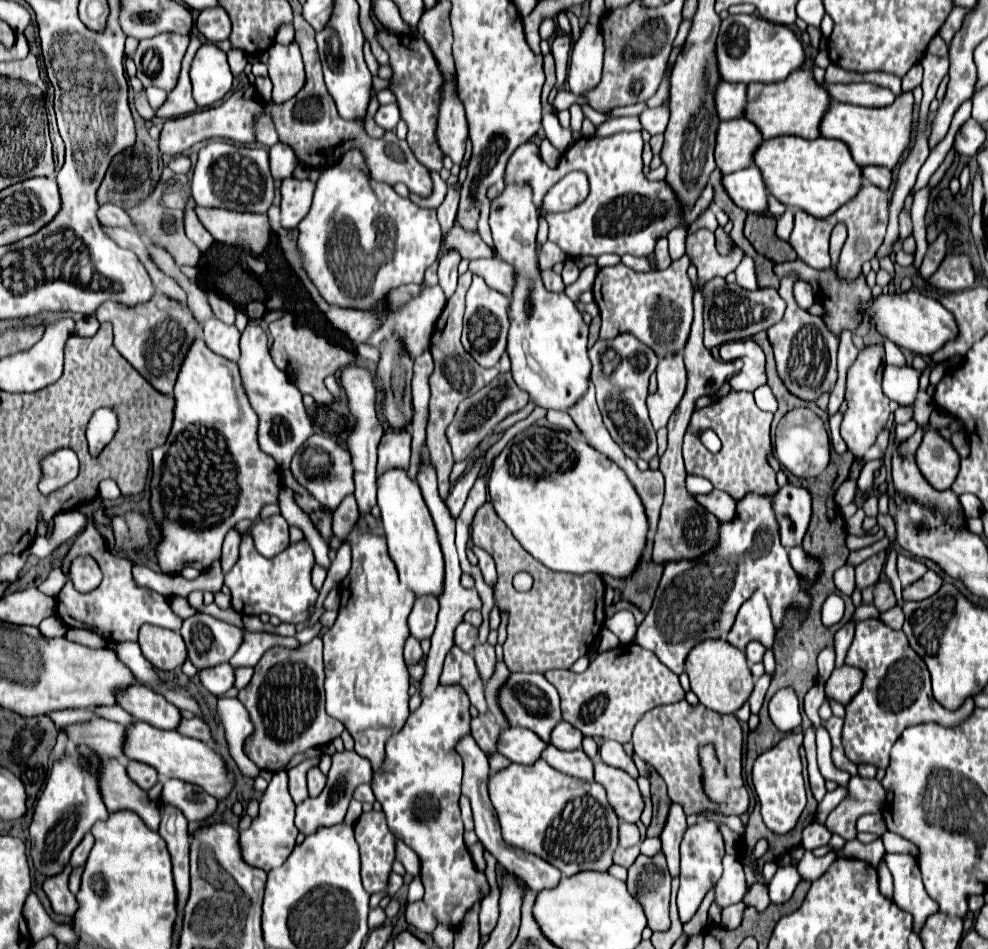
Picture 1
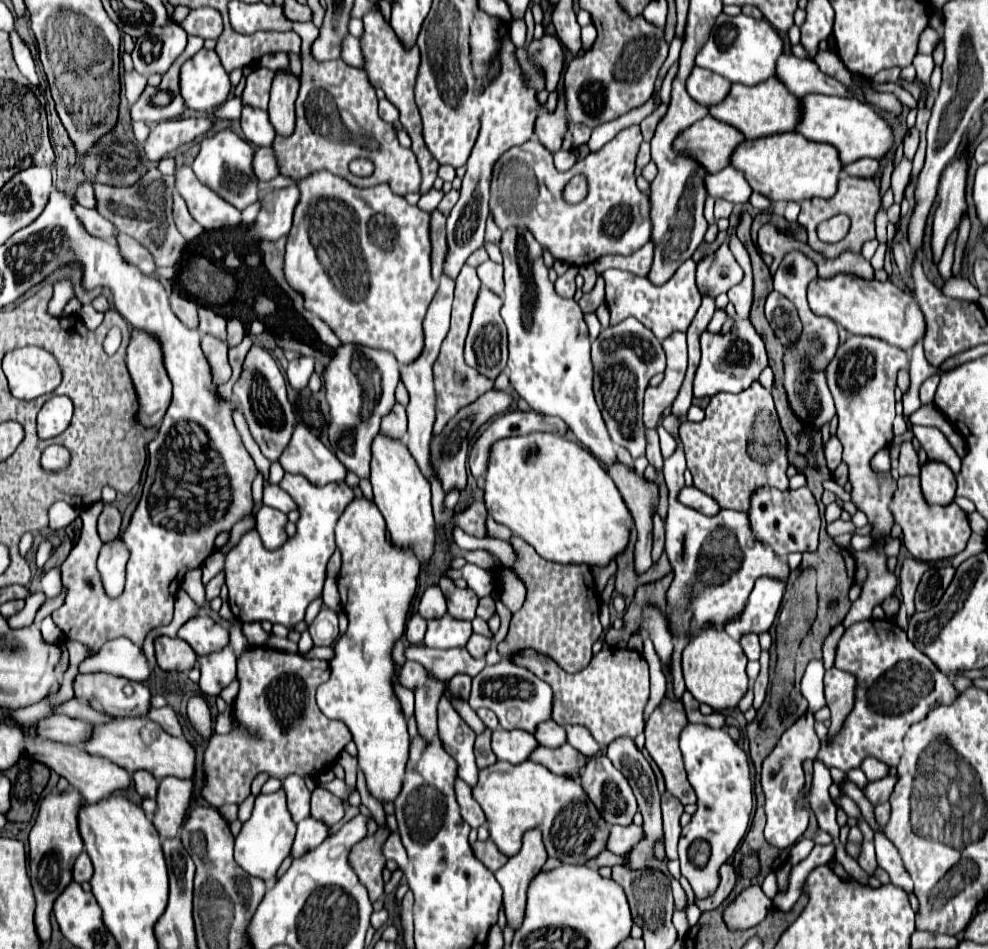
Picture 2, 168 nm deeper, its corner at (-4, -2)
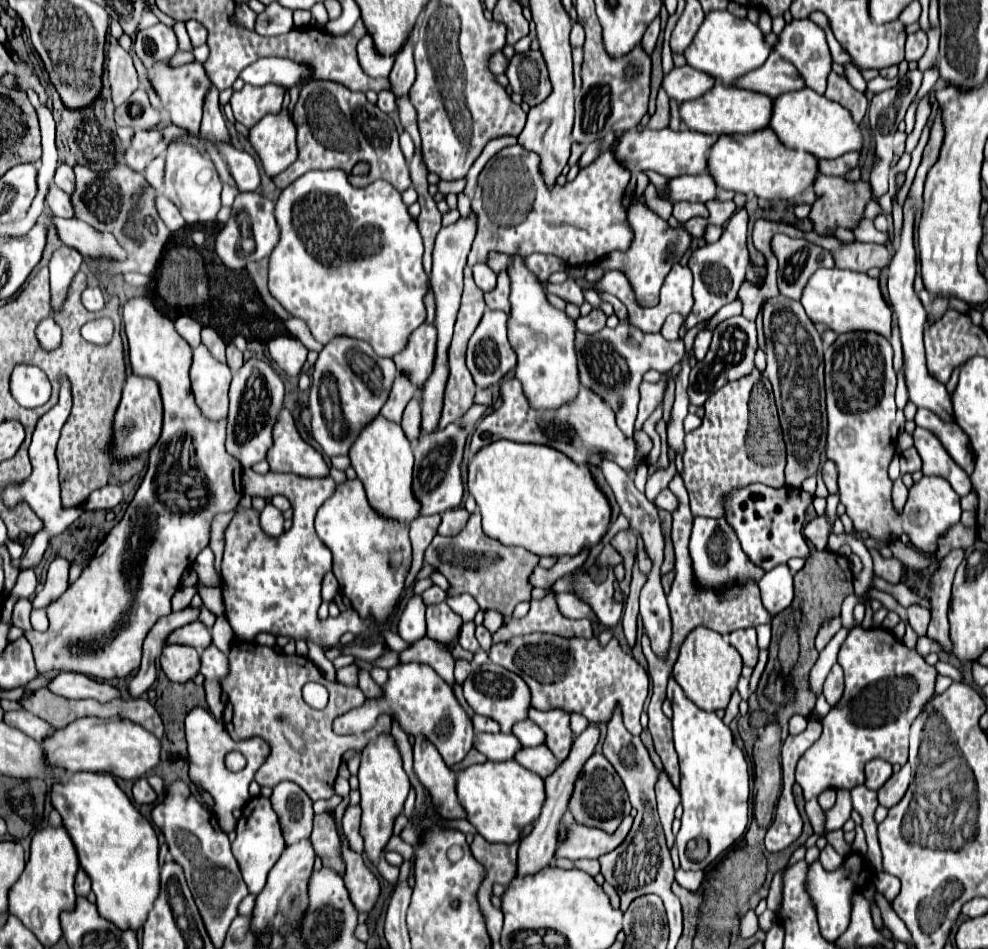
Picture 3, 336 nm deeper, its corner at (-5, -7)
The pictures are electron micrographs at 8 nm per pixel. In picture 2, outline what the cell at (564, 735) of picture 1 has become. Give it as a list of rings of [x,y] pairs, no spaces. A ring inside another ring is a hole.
[[[545,720],[537,726],[535,730],[535,740],[547,748],[557,748],[559,744],[565,744],[565,728],[551,722],[551,720]]]

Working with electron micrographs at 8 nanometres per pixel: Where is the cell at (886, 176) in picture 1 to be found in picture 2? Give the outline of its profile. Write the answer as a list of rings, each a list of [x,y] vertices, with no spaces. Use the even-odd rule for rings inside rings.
[[[859,158],[851,164],[843,164],[843,172],[849,176],[859,176],[859,178],[873,178],[879,174],[879,164],[873,158]]]

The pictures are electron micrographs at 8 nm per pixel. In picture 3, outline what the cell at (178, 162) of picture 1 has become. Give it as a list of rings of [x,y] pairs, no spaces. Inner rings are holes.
[[[164,155],[156,157],[148,167],[146,167],[146,181],[156,187],[156,189],[162,189],[164,187]]]

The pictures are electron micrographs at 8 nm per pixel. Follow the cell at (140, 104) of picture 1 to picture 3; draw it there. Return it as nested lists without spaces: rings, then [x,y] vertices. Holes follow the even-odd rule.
[[[108,45],[106,73],[108,73],[108,79],[112,83],[112,101],[118,107],[120,103],[126,103],[130,99],[130,95],[140,85],[130,53],[126,53],[118,45]]]

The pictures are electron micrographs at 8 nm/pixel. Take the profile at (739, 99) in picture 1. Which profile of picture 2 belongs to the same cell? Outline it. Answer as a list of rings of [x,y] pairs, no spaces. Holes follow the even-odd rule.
[[[693,66],[691,74],[685,82],[687,94],[703,106],[713,106],[715,102],[721,102],[727,96],[729,86],[731,84],[725,78],[721,78],[719,74],[711,72],[711,70],[699,68],[699,66]]]

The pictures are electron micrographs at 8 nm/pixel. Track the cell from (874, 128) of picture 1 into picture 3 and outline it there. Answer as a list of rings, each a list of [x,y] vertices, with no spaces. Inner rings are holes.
[[[808,87],[802,91],[784,93],[774,99],[770,129],[774,129],[774,133],[786,147],[802,149],[816,155],[818,159],[838,159],[848,151],[862,151],[864,147],[860,125],[854,121],[852,113],[840,103],[830,101]]]

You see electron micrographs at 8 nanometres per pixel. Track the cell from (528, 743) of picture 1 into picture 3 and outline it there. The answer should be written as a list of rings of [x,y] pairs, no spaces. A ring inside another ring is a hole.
[[[476,733],[474,747],[480,753],[484,753],[490,761],[510,761],[510,759],[514,759],[516,751],[522,749],[522,743],[514,735]]]

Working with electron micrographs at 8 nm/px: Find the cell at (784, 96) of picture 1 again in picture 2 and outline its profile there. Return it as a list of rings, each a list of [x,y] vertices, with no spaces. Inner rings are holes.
[[[767,78],[755,86],[733,84],[723,102],[709,106],[709,116],[735,126],[745,138],[761,138],[779,132],[793,132],[795,118],[799,118],[799,100],[793,94],[783,90],[783,84],[777,78]]]

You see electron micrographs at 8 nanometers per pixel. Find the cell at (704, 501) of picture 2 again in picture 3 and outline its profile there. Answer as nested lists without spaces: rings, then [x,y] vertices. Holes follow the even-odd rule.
[[[664,489],[664,491],[656,497],[654,505],[656,505],[656,507],[662,507],[662,509],[666,509],[666,511],[676,511],[676,495],[672,495],[670,489]]]

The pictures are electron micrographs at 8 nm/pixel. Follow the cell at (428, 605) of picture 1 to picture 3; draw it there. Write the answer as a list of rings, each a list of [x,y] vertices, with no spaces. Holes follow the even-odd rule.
[[[432,585],[430,589],[426,589],[422,593],[422,599],[424,599],[424,605],[432,605],[432,603],[442,603],[446,599],[446,593],[438,587],[438,585]]]

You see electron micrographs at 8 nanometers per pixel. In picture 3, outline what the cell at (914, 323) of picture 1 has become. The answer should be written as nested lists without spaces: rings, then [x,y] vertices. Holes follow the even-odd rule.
[[[836,267],[818,269],[802,293],[802,307],[810,319],[828,325],[836,333],[878,331],[878,335],[884,335],[886,339],[892,335],[892,307],[880,291],[880,281],[868,277],[866,273],[852,273]]]

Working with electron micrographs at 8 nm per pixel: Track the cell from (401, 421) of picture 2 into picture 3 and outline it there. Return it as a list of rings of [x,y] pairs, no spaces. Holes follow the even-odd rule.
[[[398,373],[396,381],[394,381],[394,387],[392,387],[392,393],[390,393],[386,405],[382,407],[380,415],[384,415],[386,419],[390,419],[392,423],[400,423],[404,407],[410,401],[410,397],[414,395],[414,391],[416,391],[416,387],[404,375]]]

